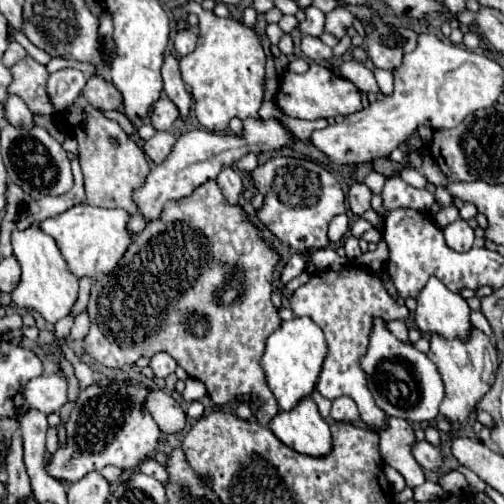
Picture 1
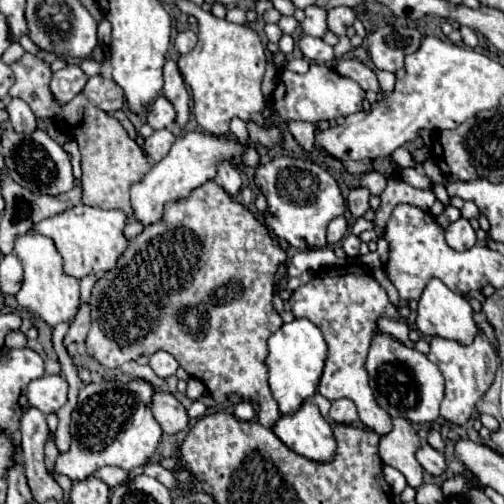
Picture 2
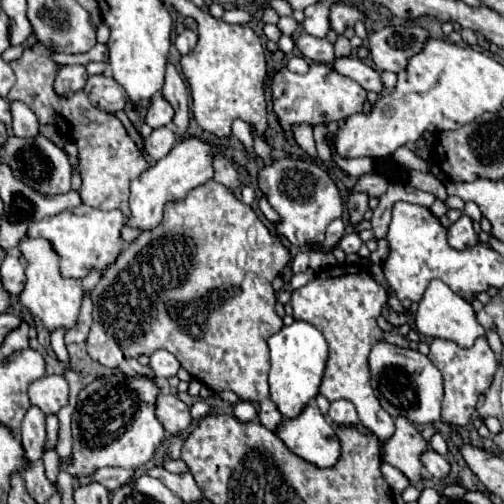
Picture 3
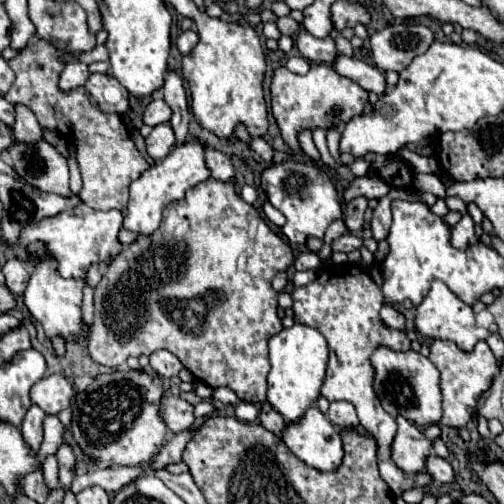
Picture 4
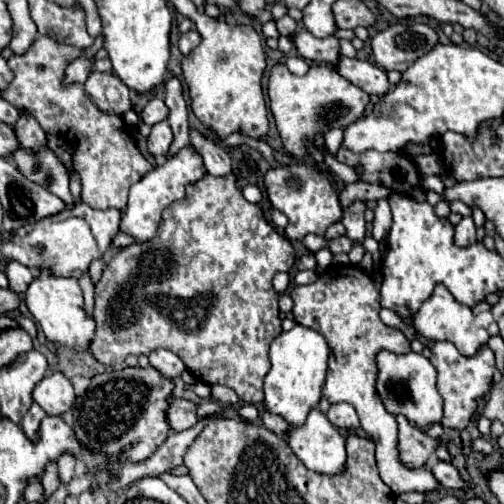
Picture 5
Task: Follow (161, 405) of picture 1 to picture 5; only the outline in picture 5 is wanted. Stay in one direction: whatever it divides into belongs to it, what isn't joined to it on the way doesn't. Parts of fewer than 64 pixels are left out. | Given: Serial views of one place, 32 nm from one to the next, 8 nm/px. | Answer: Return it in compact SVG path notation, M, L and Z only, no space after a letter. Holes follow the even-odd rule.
M172 398L172 408L168 408L168 422L172 430L188 430L198 422L196 416L198 404L184 400L184 398Z

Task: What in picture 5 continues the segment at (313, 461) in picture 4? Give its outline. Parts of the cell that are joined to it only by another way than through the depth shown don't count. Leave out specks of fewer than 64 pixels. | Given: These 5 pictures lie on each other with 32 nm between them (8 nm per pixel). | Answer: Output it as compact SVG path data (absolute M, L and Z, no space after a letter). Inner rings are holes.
M312 410L304 426L290 428L286 440L308 470L330 476L344 472L346 436L322 412Z

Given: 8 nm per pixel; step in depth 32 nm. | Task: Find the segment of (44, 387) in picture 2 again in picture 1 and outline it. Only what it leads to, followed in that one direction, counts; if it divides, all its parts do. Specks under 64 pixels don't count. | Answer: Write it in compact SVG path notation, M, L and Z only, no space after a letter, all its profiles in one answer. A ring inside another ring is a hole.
M60 374L38 376L26 384L24 396L30 408L36 408L44 414L58 412L66 404L66 378Z

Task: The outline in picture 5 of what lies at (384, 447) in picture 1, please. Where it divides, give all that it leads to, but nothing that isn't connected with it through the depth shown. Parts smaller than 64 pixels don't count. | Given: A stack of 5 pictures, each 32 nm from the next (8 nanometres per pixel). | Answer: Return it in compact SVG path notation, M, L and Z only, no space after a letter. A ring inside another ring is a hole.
M398 414L396 418L398 418L398 430L400 430L398 432L400 458L410 468L418 468L420 464L426 464L432 458L432 454L436 452L436 448L442 446L444 442L440 438L430 438L428 434L424 434L429 427L420 430L414 424L410 424L402 414Z

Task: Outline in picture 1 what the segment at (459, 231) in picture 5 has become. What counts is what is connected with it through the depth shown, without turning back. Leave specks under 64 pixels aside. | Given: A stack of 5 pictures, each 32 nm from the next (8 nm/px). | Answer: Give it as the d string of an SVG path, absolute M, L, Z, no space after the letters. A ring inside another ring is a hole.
M458 218L456 222L444 228L444 238L446 238L446 244L456 252L466 252L474 246L474 230L462 218Z

